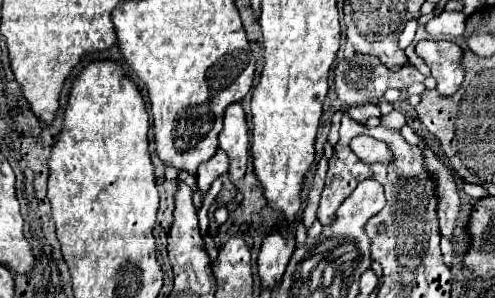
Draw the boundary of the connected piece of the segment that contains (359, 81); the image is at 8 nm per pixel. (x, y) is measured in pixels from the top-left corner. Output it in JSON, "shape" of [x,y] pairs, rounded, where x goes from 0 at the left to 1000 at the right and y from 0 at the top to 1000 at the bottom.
{"shape":[[[713,181],[713,195],[697,195],[685,201],[677,221],[677,309],[681,329],[697,349],[697,356],[721,356],[721,349],[745,349],[745,342],[762,342],[774,329],[778,302],[786,295],[806,295],[806,302],[822,302],[834,275],[855,275],[859,255],[838,228],[838,221],[818,221],[818,235],[794,242],[782,235],[762,188],[745,188],[745,181]]]}

